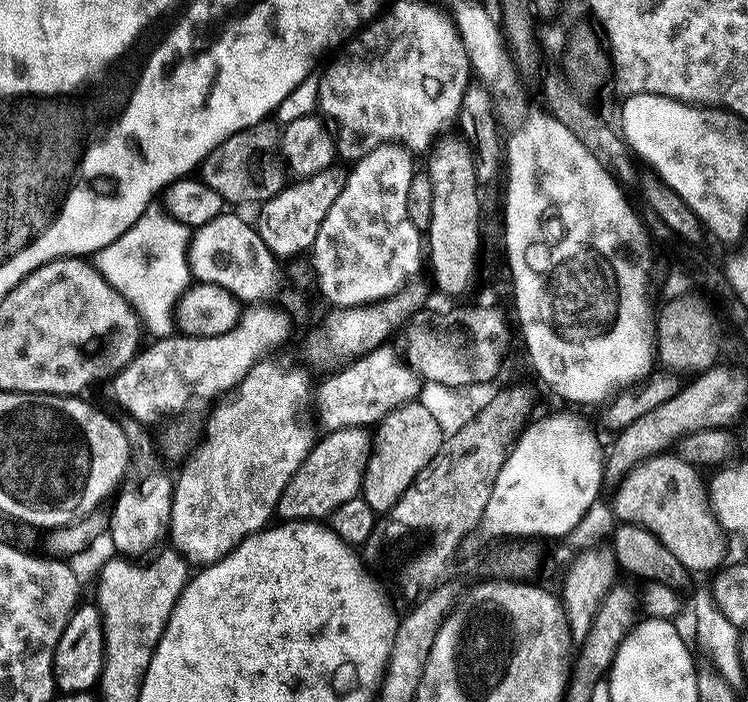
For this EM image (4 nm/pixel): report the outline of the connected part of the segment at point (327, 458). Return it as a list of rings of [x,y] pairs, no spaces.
[[[367,427],[339,428],[317,439],[308,452],[308,457],[298,466],[290,478],[282,499],[277,502],[275,515],[281,521],[323,521],[331,517],[335,508],[350,498],[361,495],[364,487],[364,471],[374,449],[374,440]]]

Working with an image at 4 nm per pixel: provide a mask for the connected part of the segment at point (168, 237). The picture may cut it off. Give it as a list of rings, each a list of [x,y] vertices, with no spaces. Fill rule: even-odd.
[[[150,206],[114,242],[95,253],[96,269],[106,278],[106,282],[119,294],[136,313],[139,323],[145,324],[153,337],[171,337],[174,332],[174,311],[180,295],[190,287],[190,269],[188,266],[188,246],[190,243],[190,228],[169,215],[163,207]]]

